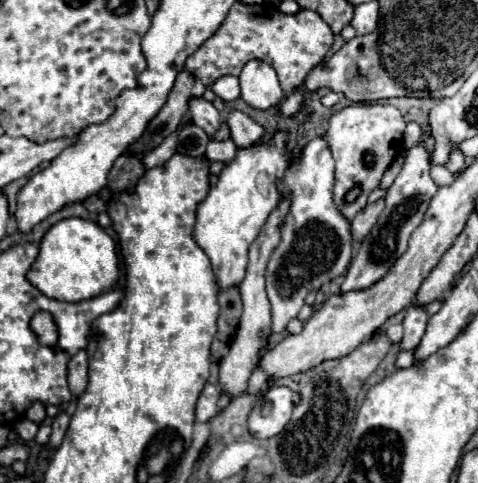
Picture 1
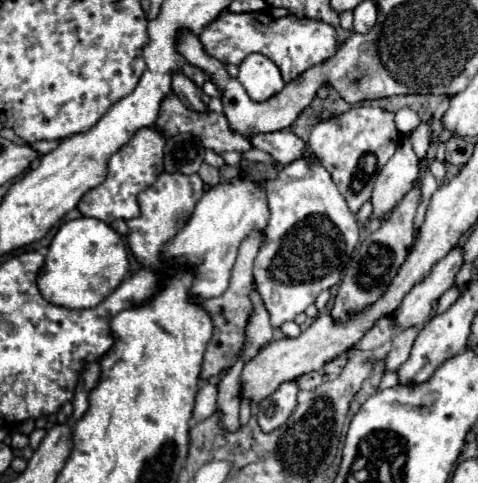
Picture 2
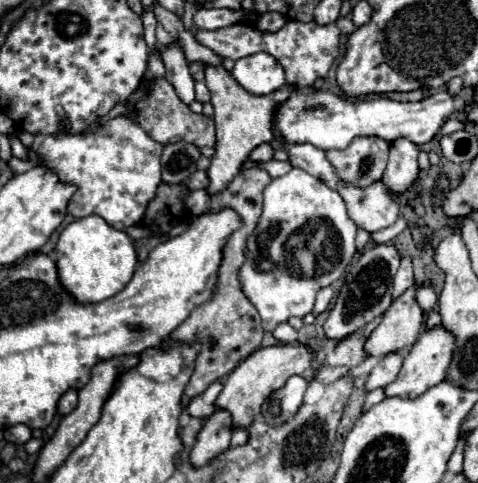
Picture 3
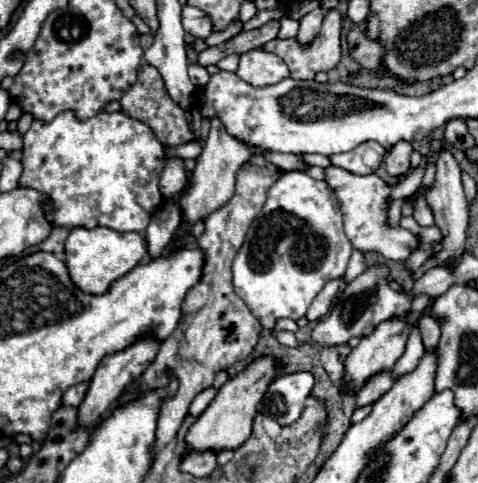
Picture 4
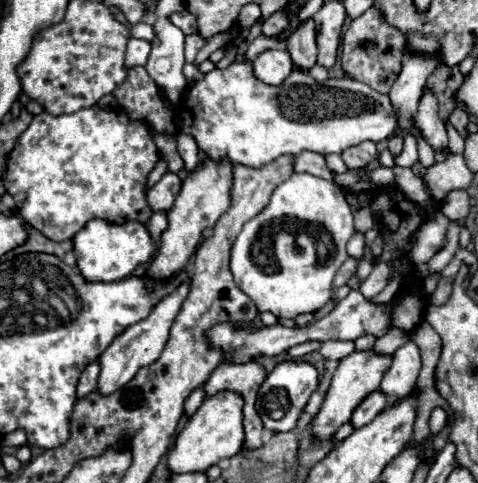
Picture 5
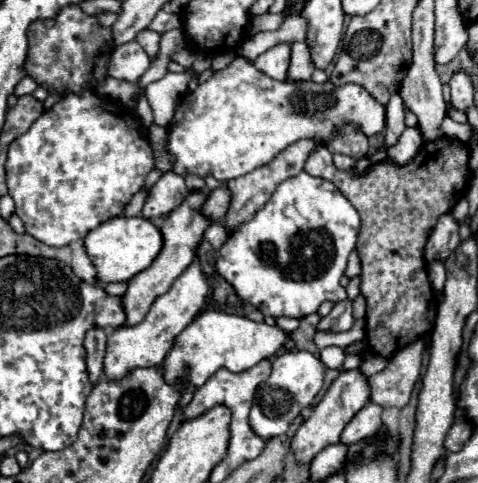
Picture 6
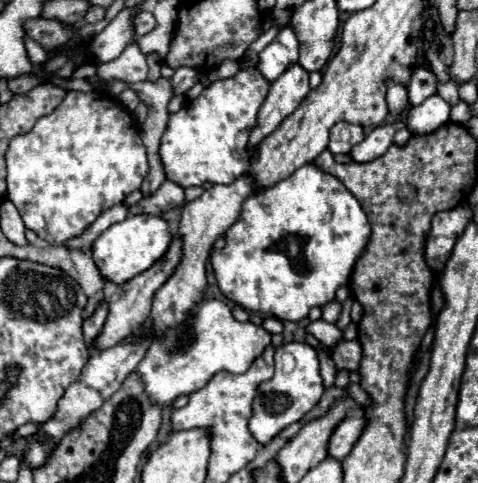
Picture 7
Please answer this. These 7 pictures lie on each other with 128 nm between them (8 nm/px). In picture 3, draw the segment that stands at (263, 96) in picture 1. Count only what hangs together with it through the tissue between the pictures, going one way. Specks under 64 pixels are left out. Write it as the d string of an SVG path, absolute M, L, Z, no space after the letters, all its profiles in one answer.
M256 52L236 60L236 66L230 70L230 76L250 94L264 96L274 90L280 90L284 80L284 68L268 52Z

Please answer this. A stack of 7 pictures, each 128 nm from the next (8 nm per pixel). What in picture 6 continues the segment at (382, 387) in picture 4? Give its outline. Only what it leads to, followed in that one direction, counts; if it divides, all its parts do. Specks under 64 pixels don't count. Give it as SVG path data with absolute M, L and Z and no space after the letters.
M368 402L342 430L340 434L340 442L346 446L352 446L368 436L372 436L372 432L378 432L382 428L382 408L378 404Z

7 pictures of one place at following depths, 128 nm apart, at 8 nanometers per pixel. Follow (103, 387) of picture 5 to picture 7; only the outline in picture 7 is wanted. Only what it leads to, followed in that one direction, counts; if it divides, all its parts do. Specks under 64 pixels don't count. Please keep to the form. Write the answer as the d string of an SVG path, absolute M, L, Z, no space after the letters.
M242 174L232 184L214 184L210 190L192 202L186 202L182 208L178 236L182 238L182 260L174 268L174 274L164 282L164 286L156 292L152 304L152 316L156 316L156 336L160 336L160 328L172 328L172 324L180 324L188 314L188 308L194 308L196 302L202 300L206 290L206 260L214 242L240 218L242 202L254 190L254 176Z

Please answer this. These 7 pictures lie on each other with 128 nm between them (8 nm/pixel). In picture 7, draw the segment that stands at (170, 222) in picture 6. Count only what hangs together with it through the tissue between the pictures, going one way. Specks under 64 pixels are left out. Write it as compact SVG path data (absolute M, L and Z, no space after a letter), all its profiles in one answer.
M176 236L170 250L164 254L164 258L160 258L152 268L148 268L146 272L142 272L140 276L132 278L130 282L126 282L126 286L118 284L112 292L112 296L108 298L108 318L104 322L104 328L102 332L98 334L98 338L94 340L94 350L106 350L106 348L112 348L116 346L120 340L124 340L126 336L130 336L136 328L140 328L140 324L144 324L144 320L150 316L150 310L152 310L152 300L154 300L154 294L156 290L170 278L170 274L174 272L176 264L180 262L180 256L182 256L182 250L180 250L180 238Z

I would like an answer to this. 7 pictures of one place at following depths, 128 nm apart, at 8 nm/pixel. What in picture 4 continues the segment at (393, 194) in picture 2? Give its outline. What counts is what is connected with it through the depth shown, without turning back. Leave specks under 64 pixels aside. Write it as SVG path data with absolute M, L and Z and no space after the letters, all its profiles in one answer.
M398 142L392 146L392 150L386 154L386 170L392 176L404 176L410 170L410 154L412 144L410 142Z

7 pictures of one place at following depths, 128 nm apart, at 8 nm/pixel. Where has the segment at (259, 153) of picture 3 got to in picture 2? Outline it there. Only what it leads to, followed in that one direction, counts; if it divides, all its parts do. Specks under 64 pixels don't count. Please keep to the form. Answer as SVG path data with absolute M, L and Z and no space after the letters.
M168 94L162 104L160 104L160 114L158 114L158 120L154 124L154 128L164 136L164 138L170 138L170 136L176 136L176 134L194 134L200 138L202 146L204 148L210 148L214 152L224 152L224 150L236 150L236 152L248 152L252 150L252 144L248 140L244 140L242 136L236 136L236 132L232 132L228 128L228 122L224 120L224 114L216 114L216 112L210 112L210 110L204 110L204 112L194 112L194 110L188 110L178 96L174 94Z

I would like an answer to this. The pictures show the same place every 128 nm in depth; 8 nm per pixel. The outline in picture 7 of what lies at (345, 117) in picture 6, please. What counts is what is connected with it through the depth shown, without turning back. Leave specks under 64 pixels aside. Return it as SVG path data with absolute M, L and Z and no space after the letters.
M256 68L240 70L234 78L218 80L210 88L204 88L204 92L196 100L186 102L178 112L170 114L160 144L160 156L166 180L176 182L182 188L188 188L188 186L202 186L204 182L230 184L236 176L246 174L250 170L250 152L246 148L248 132L256 126L256 114L262 102L266 100L268 88L270 88L268 80L264 80L264 76L260 76Z

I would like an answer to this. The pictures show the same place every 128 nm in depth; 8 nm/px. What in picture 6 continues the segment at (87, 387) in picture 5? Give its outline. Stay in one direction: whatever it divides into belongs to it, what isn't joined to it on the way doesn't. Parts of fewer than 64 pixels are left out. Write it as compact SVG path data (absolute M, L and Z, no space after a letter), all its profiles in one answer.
M98 326L90 328L86 332L86 338L84 338L84 348L88 352L86 364L88 364L90 380L98 382L100 376L104 374L104 366L102 366L102 360L106 354L106 332L104 332L104 328L98 328Z

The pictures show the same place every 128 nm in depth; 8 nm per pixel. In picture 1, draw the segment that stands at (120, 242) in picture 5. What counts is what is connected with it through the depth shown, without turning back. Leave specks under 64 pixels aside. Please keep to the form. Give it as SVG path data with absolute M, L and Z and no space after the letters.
M66 218L46 232L40 244L40 254L28 270L28 280L44 296L74 304L110 290L118 280L118 274L120 268L114 240L100 226L96 226L94 220Z

